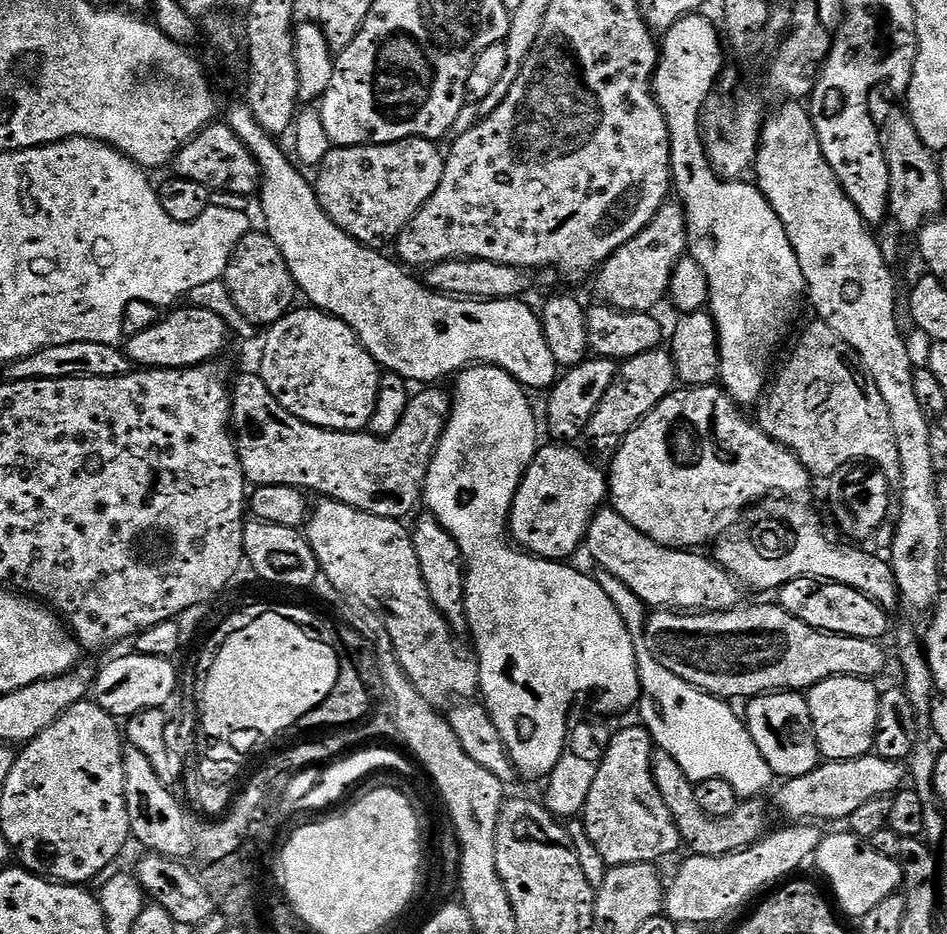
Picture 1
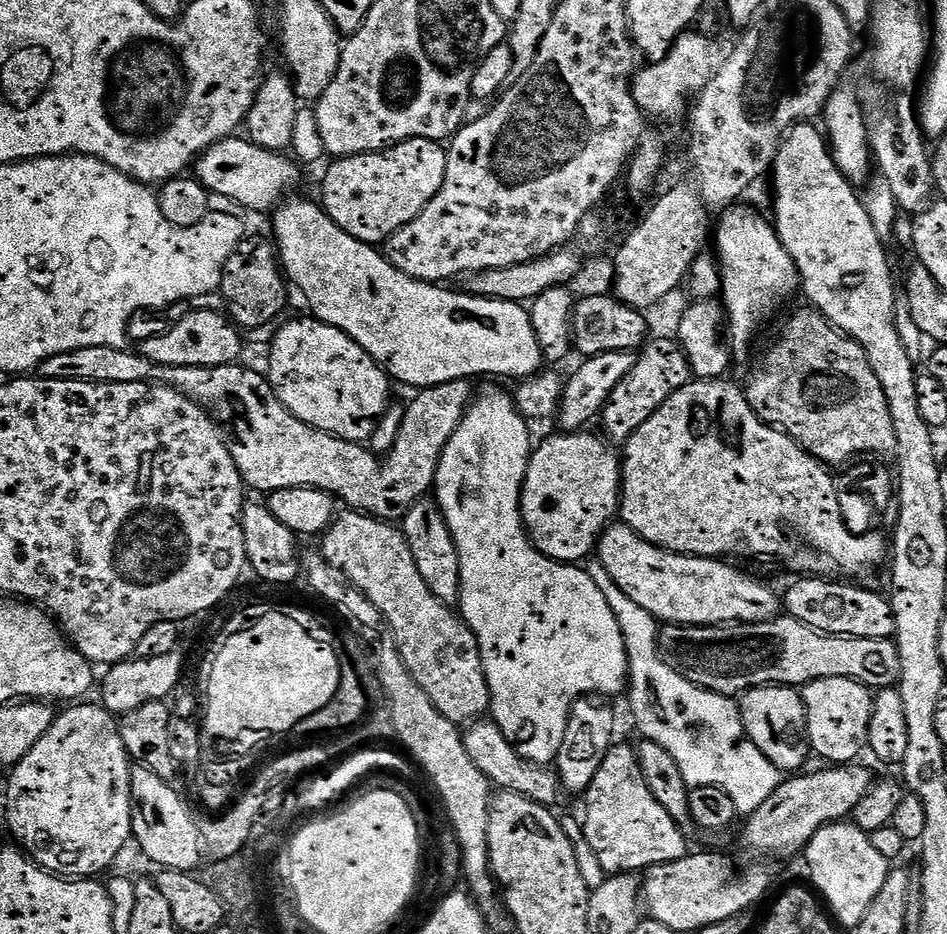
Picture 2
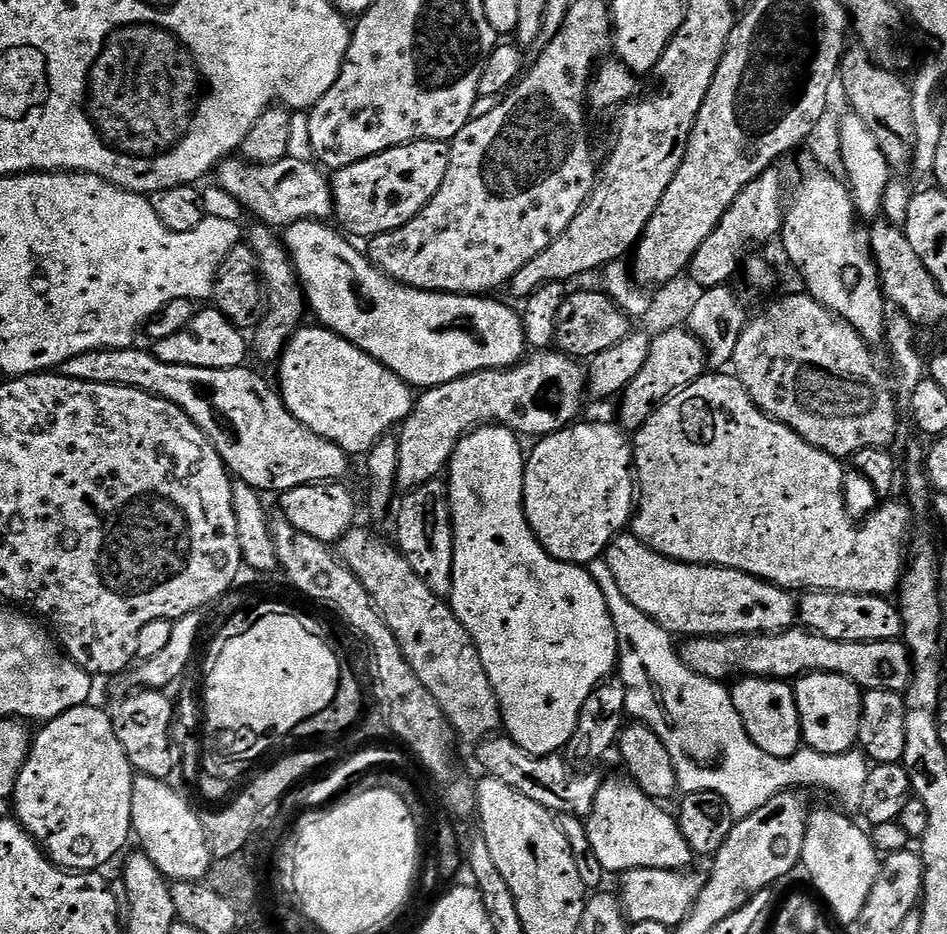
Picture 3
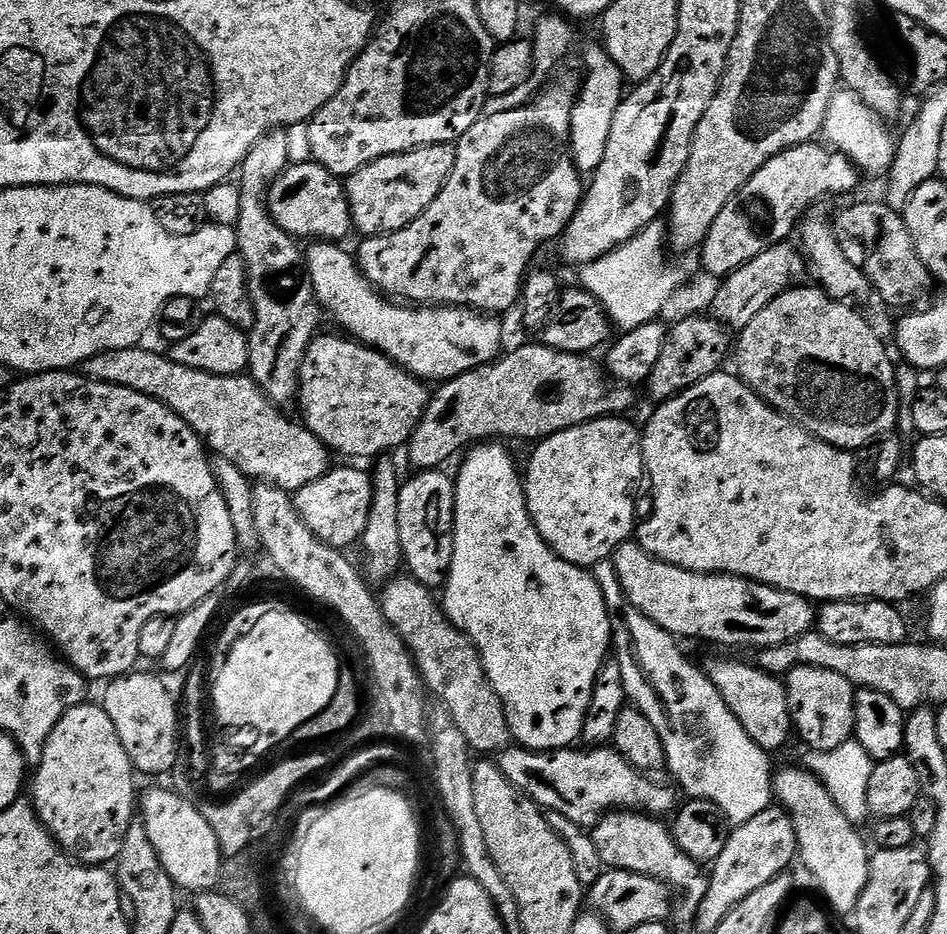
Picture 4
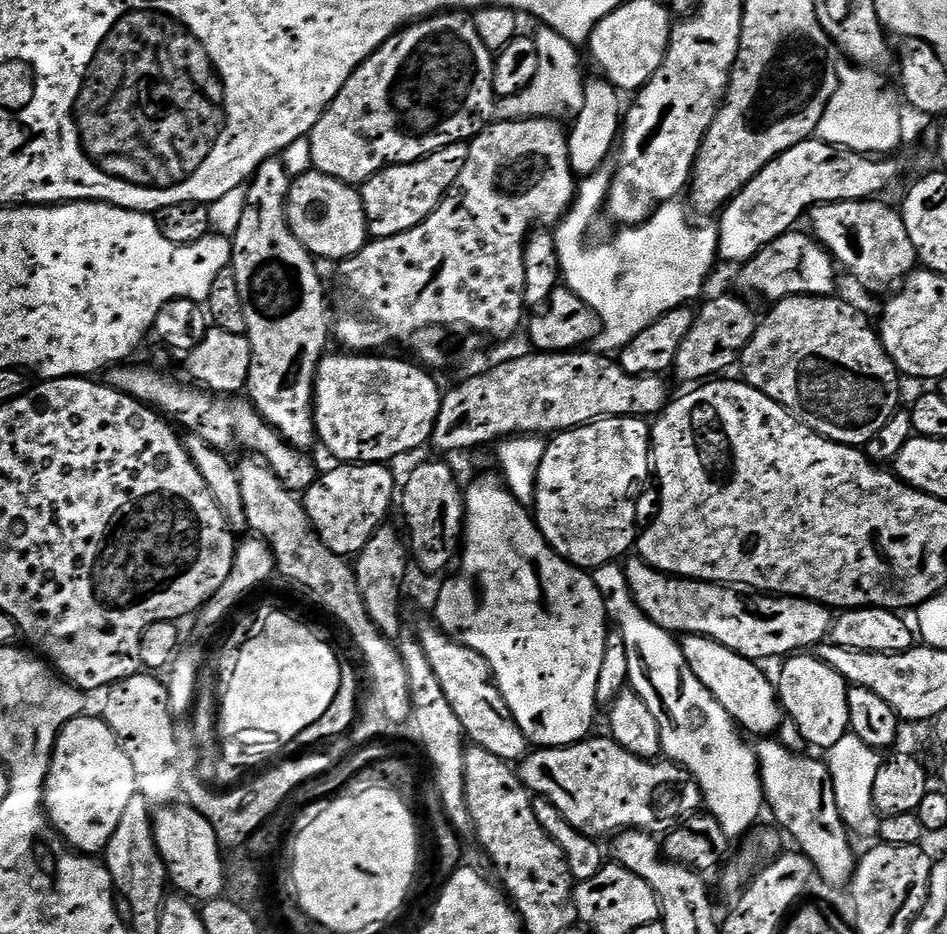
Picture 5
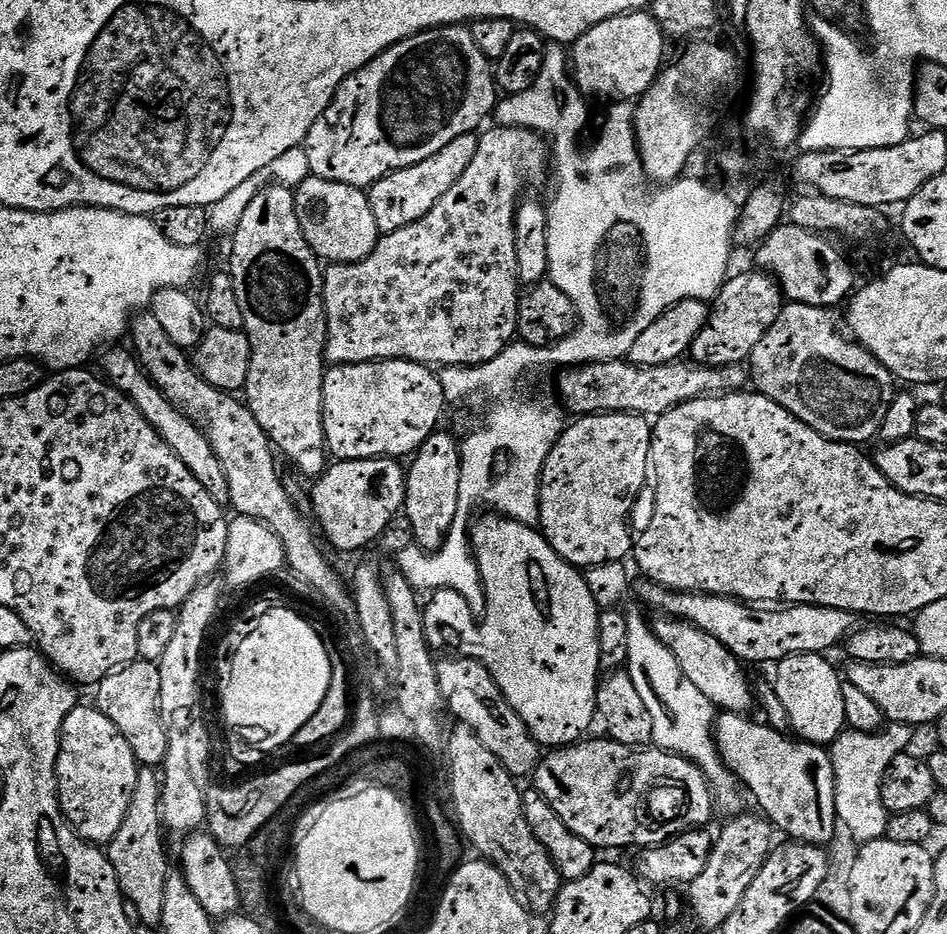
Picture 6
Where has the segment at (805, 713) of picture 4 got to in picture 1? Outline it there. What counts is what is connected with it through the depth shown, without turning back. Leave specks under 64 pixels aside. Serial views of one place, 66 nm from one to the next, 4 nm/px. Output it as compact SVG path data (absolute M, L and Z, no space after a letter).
M831 676L807 689L814 734L825 761L853 760L875 749L881 689L862 676Z

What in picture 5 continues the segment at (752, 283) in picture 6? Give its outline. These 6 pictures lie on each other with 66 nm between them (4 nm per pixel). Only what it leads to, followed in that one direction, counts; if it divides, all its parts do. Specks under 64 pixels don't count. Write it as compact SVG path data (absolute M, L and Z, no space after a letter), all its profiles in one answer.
M716 296L713 300L705 299L699 305L701 308L695 313L693 324L678 348L674 365L677 378L688 384L684 386L696 386L727 373L724 371L739 361L740 353L750 342L758 316L752 313L750 305L743 304L739 300L741 297L736 296Z

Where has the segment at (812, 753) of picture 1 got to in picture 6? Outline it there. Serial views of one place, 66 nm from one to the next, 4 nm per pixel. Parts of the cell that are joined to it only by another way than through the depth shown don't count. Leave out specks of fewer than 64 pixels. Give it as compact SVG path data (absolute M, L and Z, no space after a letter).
M663 614L657 615L655 619L651 621L652 633L656 635L658 642L662 642L662 646L666 646L670 654L674 654L674 658L678 658L682 674L686 674L686 678L690 678L690 682L694 682L694 686L698 686L698 690L702 690L702 694L706 694L706 698L710 698L710 702L717 709L741 714L751 713L754 688L748 685L741 661L737 660L729 648L722 646L718 638L703 632L697 624L688 624L684 620Z

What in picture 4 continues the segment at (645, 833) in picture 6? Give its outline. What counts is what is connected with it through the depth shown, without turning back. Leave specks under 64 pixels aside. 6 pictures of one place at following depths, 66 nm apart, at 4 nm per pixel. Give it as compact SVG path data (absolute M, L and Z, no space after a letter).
M509 746L499 753L498 763L513 786L525 792L541 809L562 814L585 830L595 828L613 810L639 810L653 818L664 818L667 812L677 811L677 789L667 788L651 775L630 766L615 747L592 746L584 750L588 752L576 750L569 746L554 752L534 752L523 746Z

